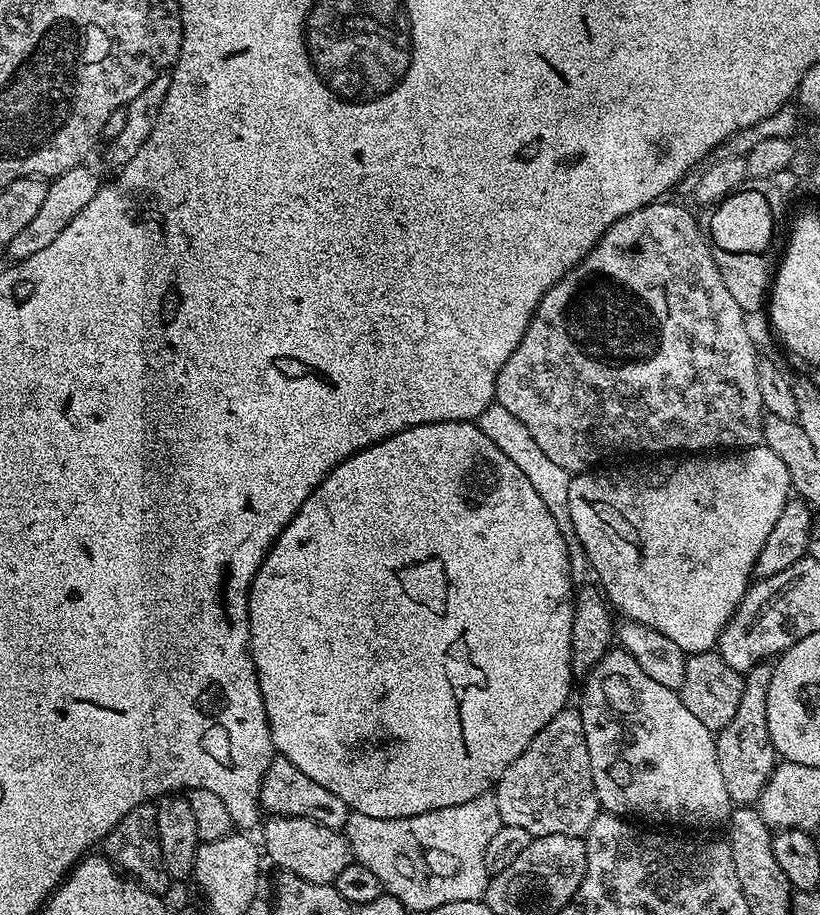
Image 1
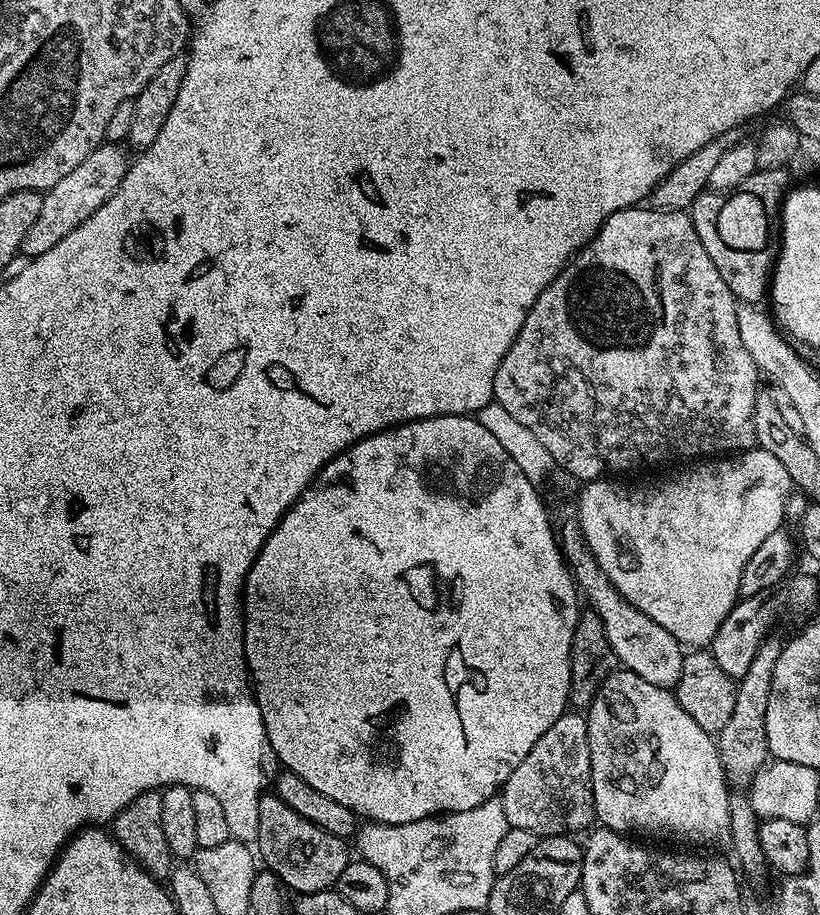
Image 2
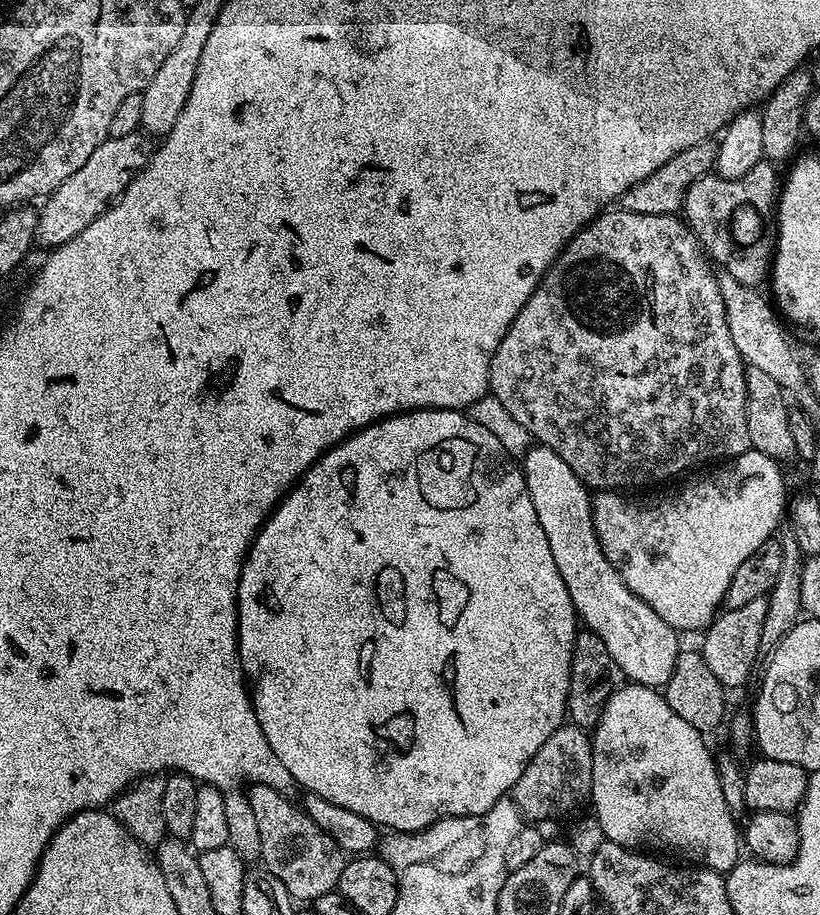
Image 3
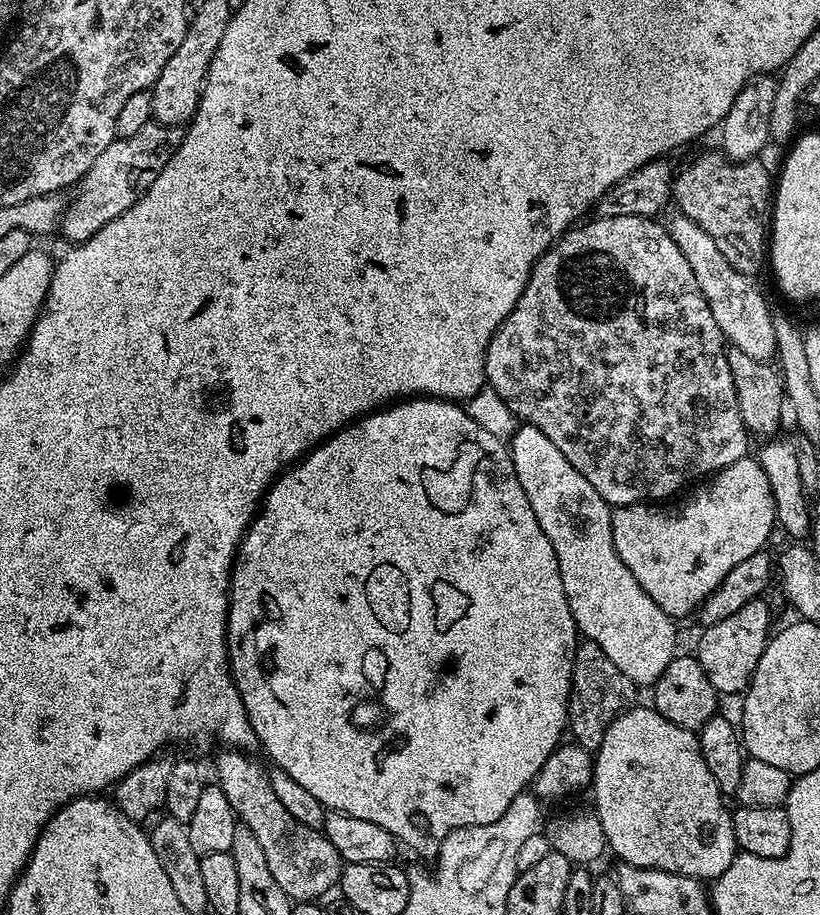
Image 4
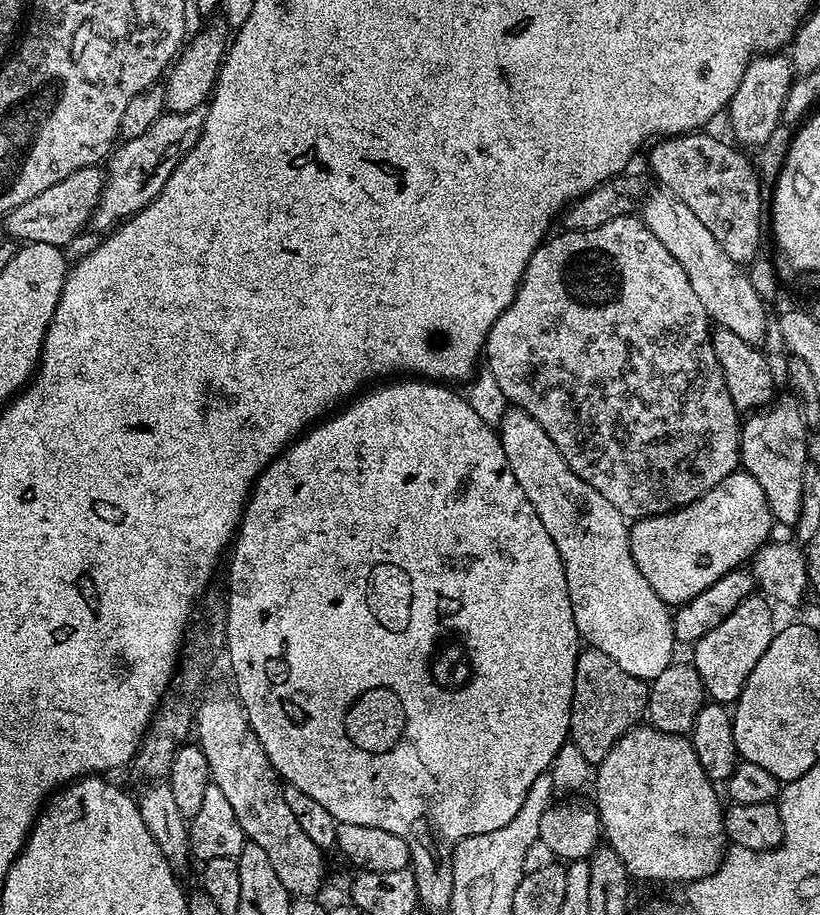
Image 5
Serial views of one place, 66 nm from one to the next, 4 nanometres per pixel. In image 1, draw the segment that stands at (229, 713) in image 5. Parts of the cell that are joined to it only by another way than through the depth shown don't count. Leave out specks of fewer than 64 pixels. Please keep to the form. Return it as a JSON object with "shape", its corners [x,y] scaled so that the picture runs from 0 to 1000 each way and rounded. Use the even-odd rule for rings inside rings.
{"shape":[[[328,891],[321,897],[321,905],[321,934],[326,939],[328,936],[338,944],[338,950],[363,955],[363,960],[373,960],[373,964],[409,966],[412,955],[417,955],[417,951],[422,951],[422,946],[430,943],[429,927],[424,923],[418,908],[393,903],[378,894]]]}

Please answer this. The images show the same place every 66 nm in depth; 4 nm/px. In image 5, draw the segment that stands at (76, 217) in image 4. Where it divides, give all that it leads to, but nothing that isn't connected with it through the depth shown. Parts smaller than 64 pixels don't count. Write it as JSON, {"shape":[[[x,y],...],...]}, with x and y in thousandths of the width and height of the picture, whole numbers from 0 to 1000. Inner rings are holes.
{"shape":[[[238,118],[227,125],[205,122],[195,127],[193,133],[178,142],[178,146],[168,146],[168,151],[150,154],[130,172],[127,207],[120,225],[112,232],[111,252],[127,256],[140,250],[156,237],[173,231],[195,211],[198,203],[202,203],[202,195],[212,190],[217,177],[222,177],[224,169],[241,155],[249,137],[249,125],[249,118]]]}

